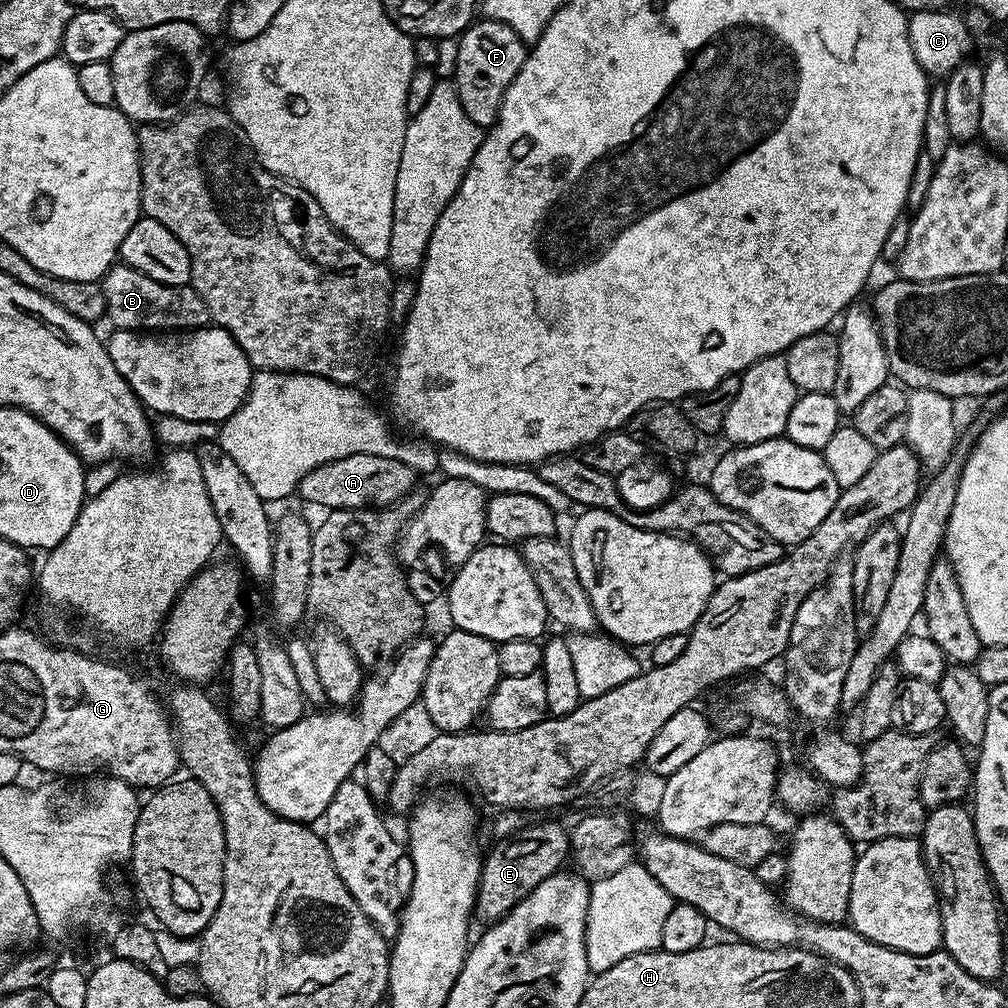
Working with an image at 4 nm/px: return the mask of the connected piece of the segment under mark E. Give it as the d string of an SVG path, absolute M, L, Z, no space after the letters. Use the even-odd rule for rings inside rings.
M556 820L521 827L518 834L503 842L496 842L492 853L485 855L480 869L480 885L476 888L475 915L484 922L500 920L514 905L522 902L546 878L565 867L570 856L570 832Z

